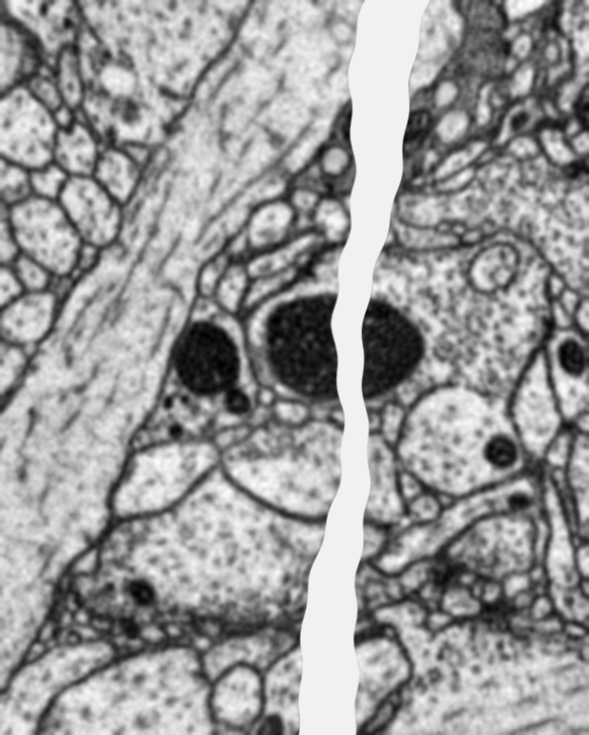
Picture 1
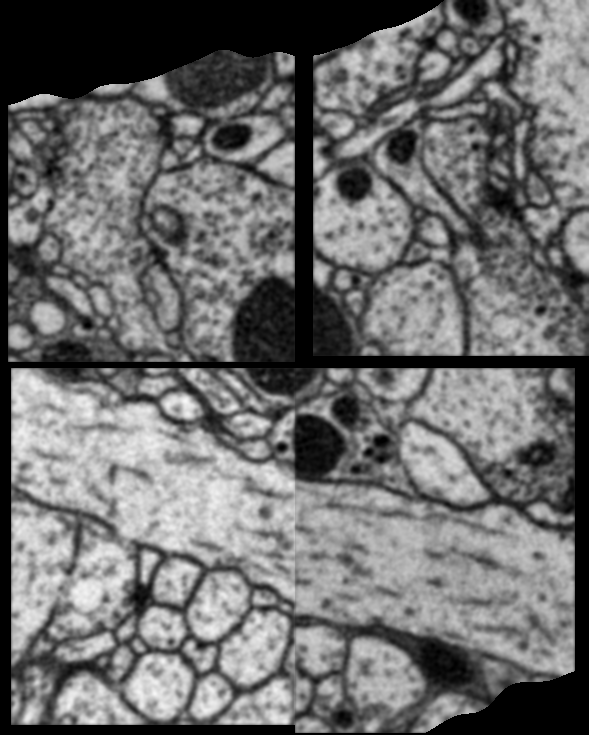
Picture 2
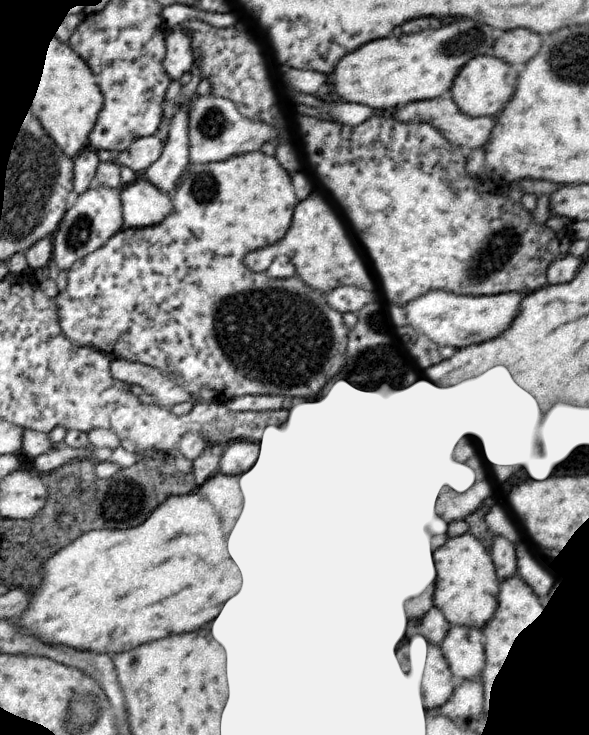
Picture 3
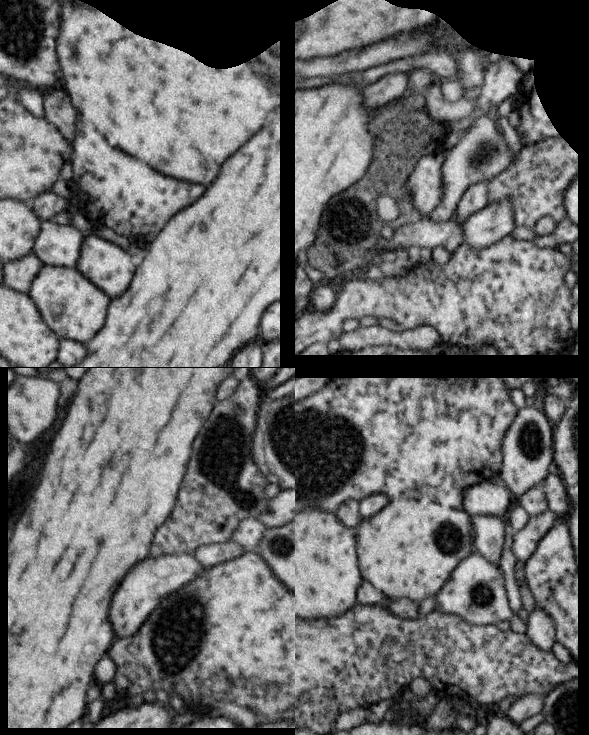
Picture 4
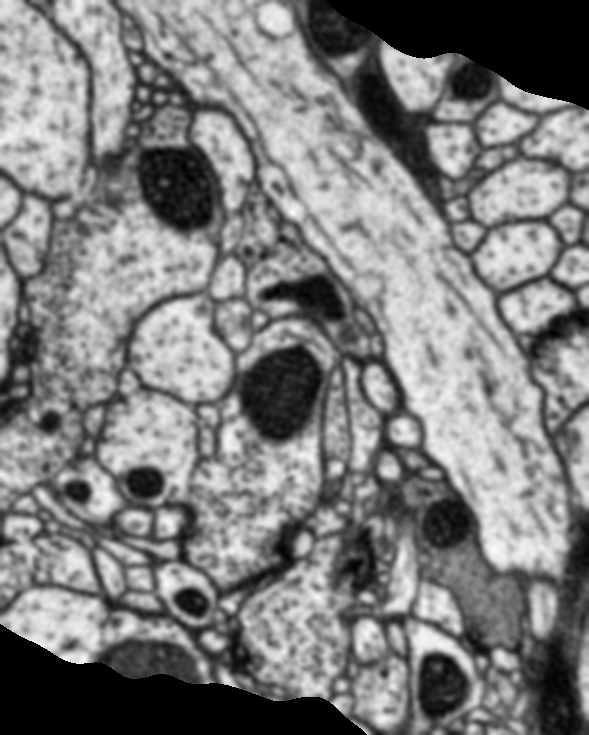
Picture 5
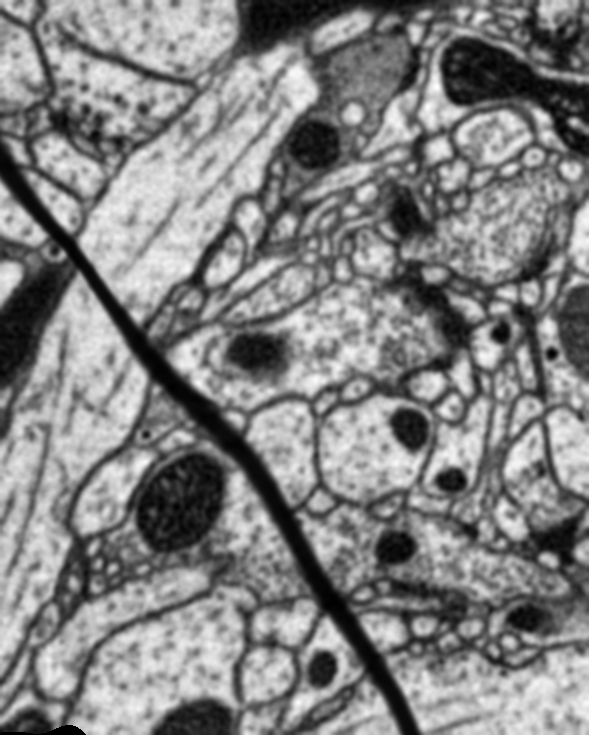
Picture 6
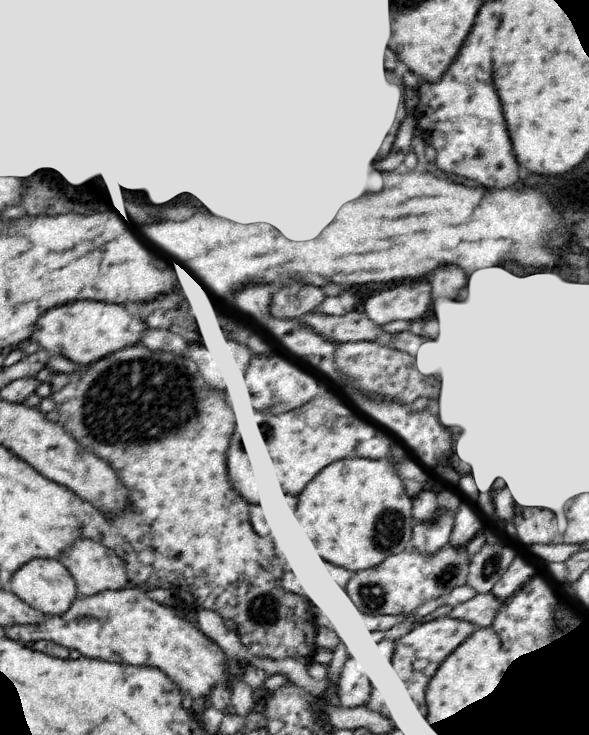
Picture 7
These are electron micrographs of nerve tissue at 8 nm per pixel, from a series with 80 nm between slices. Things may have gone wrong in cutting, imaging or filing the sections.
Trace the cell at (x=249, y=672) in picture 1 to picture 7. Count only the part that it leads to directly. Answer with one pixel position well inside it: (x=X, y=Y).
(x=45, y=586)

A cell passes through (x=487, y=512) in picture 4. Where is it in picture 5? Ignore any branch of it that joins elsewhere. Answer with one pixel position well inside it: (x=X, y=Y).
(x=169, y=520)

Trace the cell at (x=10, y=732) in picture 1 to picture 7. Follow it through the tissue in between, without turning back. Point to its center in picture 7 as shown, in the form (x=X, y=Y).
(x=51, y=451)

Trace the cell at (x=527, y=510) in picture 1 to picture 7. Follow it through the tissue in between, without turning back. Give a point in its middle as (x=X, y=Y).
(x=399, y=584)

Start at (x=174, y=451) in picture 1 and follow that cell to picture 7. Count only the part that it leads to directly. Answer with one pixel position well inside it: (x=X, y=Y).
(x=90, y=332)

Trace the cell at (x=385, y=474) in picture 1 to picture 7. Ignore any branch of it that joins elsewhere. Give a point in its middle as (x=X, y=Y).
(x=281, y=454)

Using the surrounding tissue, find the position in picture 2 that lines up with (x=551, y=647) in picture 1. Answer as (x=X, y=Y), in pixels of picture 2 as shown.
(x=533, y=74)

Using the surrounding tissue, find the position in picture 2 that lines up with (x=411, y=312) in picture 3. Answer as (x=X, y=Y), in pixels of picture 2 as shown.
(x=417, y=440)

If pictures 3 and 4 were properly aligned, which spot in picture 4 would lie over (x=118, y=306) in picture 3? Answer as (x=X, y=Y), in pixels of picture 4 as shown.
(x=461, y=405)

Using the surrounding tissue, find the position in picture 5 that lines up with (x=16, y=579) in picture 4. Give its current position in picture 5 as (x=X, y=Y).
(x=297, y=58)

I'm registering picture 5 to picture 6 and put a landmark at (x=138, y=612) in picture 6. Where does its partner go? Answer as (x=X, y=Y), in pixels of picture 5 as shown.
(x=100, y=121)

